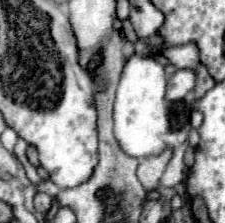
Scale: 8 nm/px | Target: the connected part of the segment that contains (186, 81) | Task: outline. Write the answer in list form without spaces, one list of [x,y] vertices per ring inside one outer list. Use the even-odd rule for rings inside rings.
[[[193,69],[175,71],[167,81],[165,97],[169,101],[181,101],[189,91],[193,91],[193,87],[195,87],[195,71]]]

